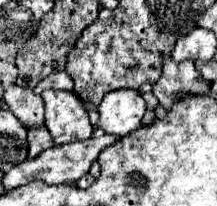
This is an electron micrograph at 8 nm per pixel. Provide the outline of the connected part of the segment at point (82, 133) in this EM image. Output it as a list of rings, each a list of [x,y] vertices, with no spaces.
[[[44,90],[46,128],[50,130],[54,144],[68,144],[86,140],[92,136],[92,124],[84,102],[70,90]]]

